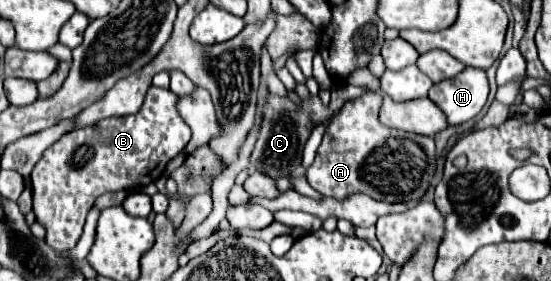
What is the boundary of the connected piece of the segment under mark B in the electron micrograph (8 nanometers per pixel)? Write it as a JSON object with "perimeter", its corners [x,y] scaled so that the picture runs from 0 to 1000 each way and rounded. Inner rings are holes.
{"perimeter":[[[274,302],[260,381],[245,409],[198,416],[158,459],[125,466],[78,544],[78,559],[60,594],[60,616],[56,616],[60,758],[64,758],[67,794],[74,794],[85,822],[82,858],[89,879],[96,879],[103,900],[114,900],[140,872],[140,858],[151,829],[154,772],[180,694],[187,694],[194,680],[263,665],[292,630],[303,573],[314,566],[343,509],[343,488],[347,488],[347,466],[343,466],[339,438],[328,423],[328,409],[321,402],[318,367],[321,367],[321,338],[310,331],[310,317],[292,317],[292,310]]]}

